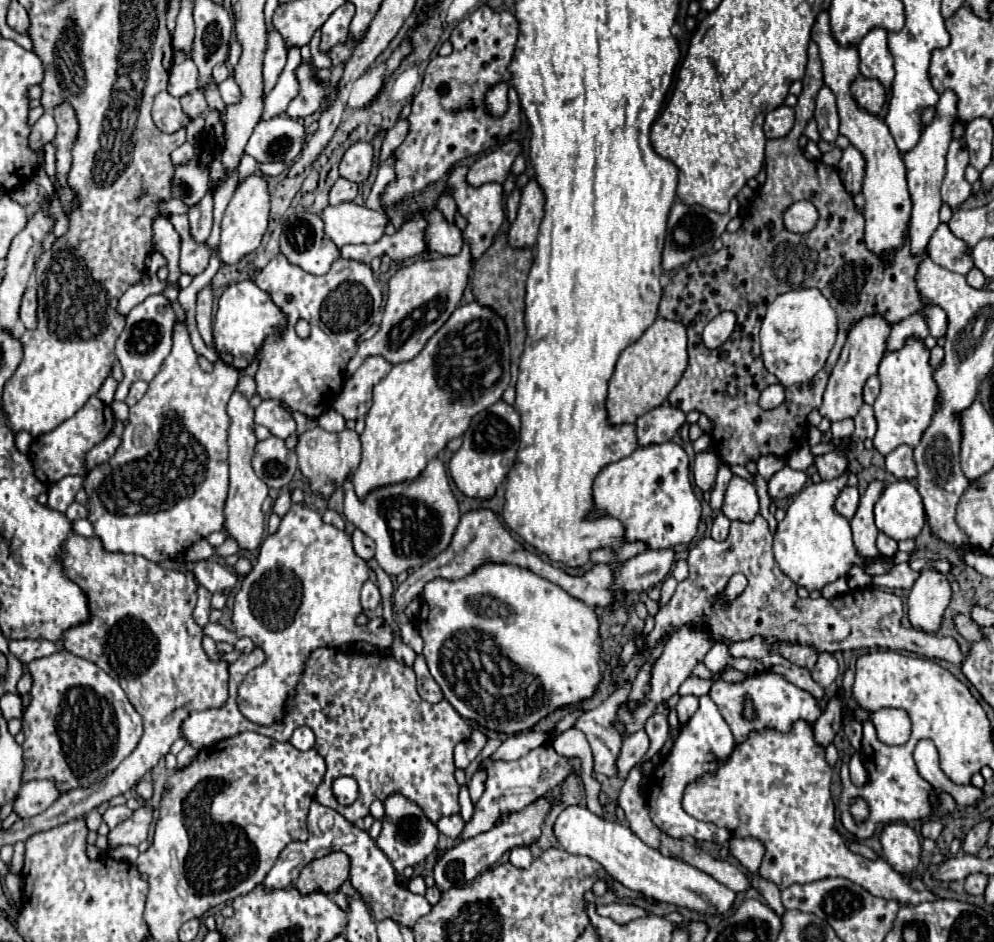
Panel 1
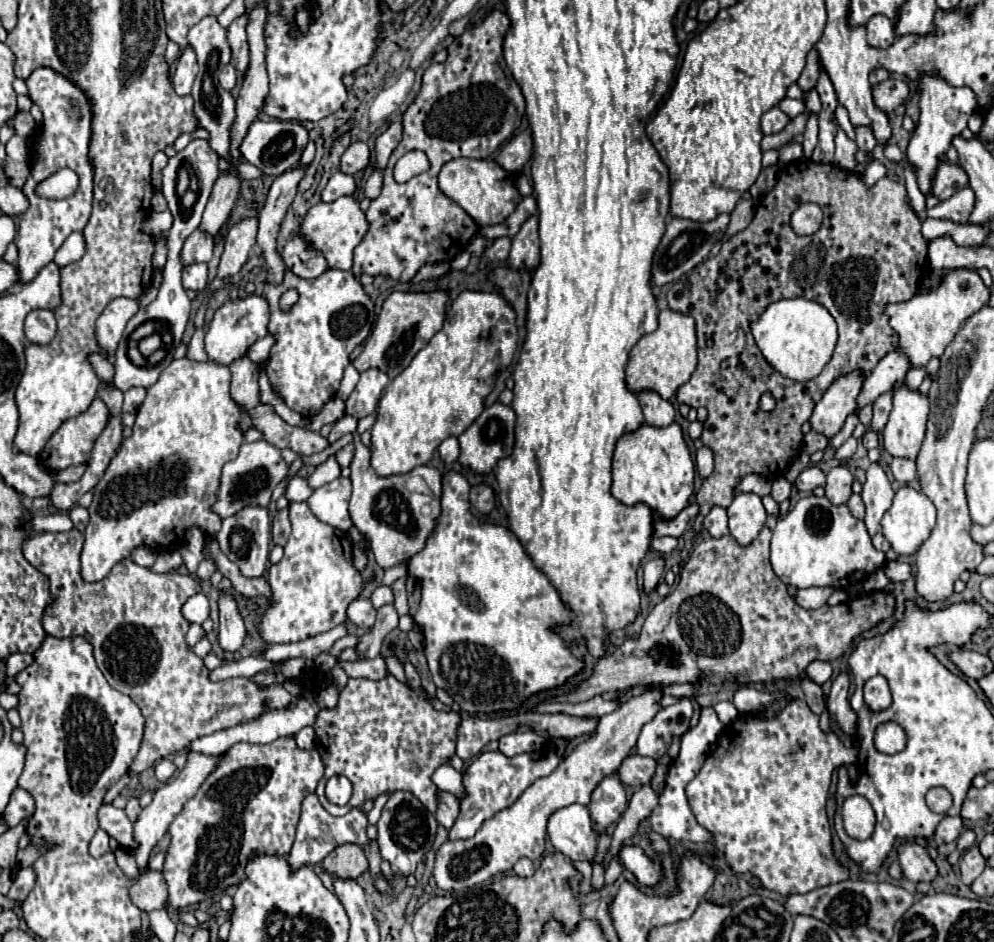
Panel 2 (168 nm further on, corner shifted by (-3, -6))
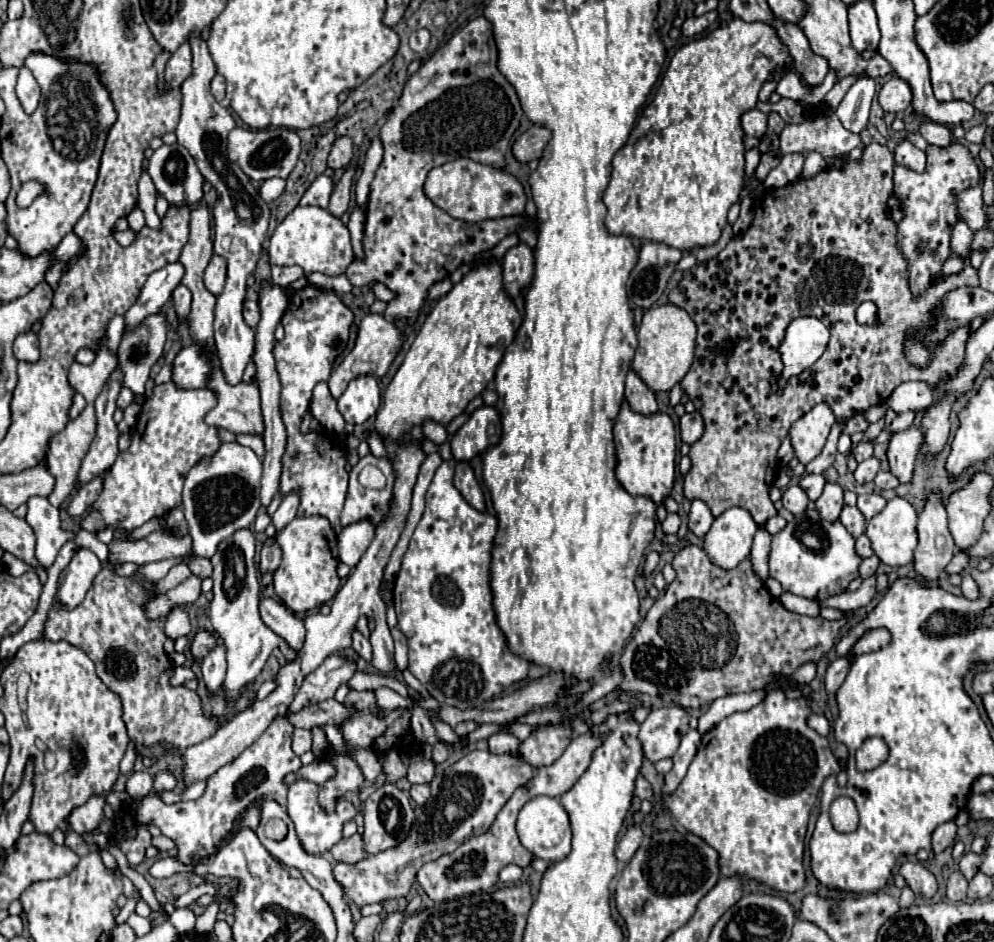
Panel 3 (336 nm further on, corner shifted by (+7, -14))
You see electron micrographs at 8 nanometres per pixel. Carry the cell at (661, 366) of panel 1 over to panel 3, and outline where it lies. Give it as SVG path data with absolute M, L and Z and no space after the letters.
M670 303L650 307L644 313L642 323L638 327L638 341L640 341L640 345L638 345L636 357L632 361L632 371L654 393L670 391L674 385L678 385L682 381L682 377L688 373L688 369L692 365L694 345L696 345L696 325L690 319L690 315L686 315L686 311L682 311L680 307L674 307Z

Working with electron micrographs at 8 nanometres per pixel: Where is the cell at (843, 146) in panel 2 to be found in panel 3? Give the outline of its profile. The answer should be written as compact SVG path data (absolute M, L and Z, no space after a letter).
M832 111L818 113L818 115L810 117L804 123L798 123L798 125L786 125L786 129L780 133L780 151L784 155L796 153L796 151L800 151L800 153L818 151L832 167L842 167L844 163L848 163L848 155L854 147L858 147L858 143L860 143L860 135L846 131Z

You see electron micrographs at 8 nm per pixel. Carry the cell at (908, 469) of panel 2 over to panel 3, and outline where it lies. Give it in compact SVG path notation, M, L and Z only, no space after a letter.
M880 471L876 477L874 477L874 483L878 489L896 489L900 485L898 477L892 475L890 471Z

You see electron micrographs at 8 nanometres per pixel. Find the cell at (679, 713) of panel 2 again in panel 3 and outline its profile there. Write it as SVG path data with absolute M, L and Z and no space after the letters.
M680 705L652 709L646 721L640 725L638 733L644 757L650 763L672 757L678 749L682 735L686 735L686 731L690 729L696 729L696 725L698 719Z

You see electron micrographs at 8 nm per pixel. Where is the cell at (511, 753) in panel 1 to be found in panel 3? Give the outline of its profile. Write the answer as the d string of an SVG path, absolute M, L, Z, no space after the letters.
M496 733L488 739L488 745L494 755L516 755L520 741L510 733Z

